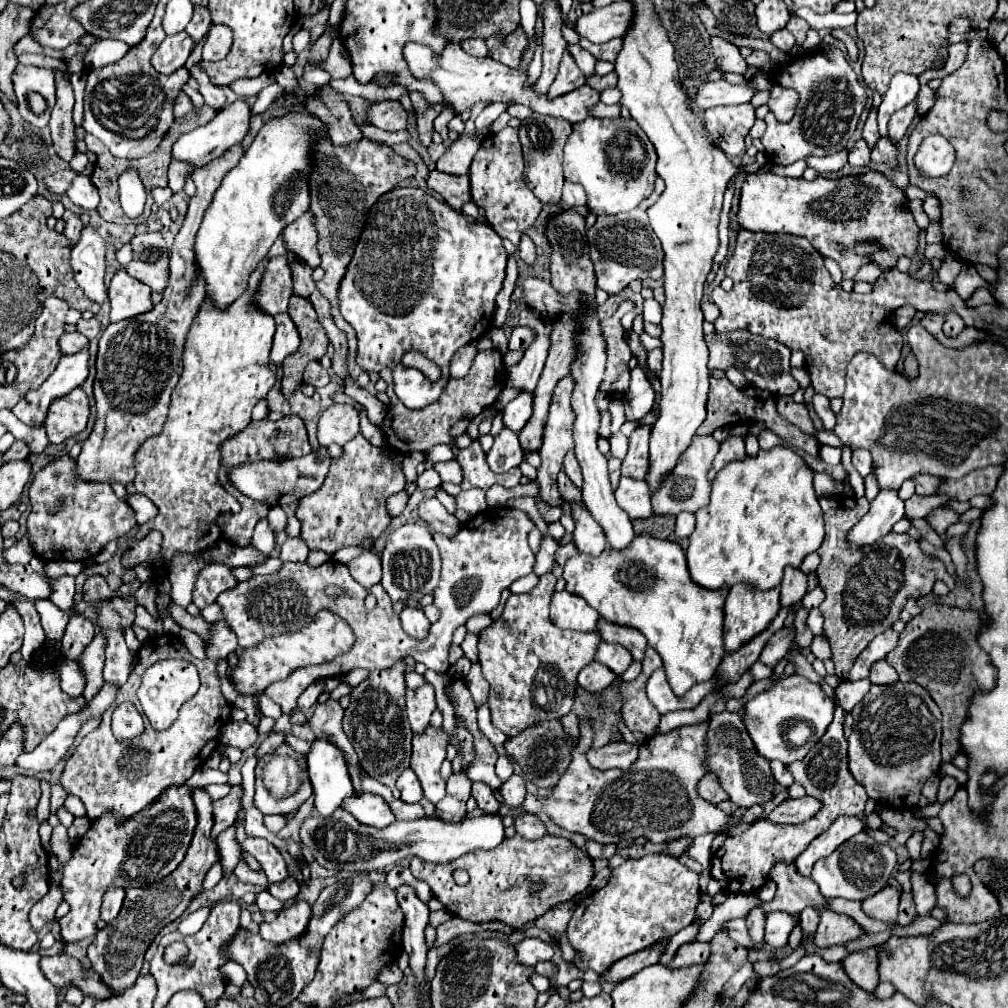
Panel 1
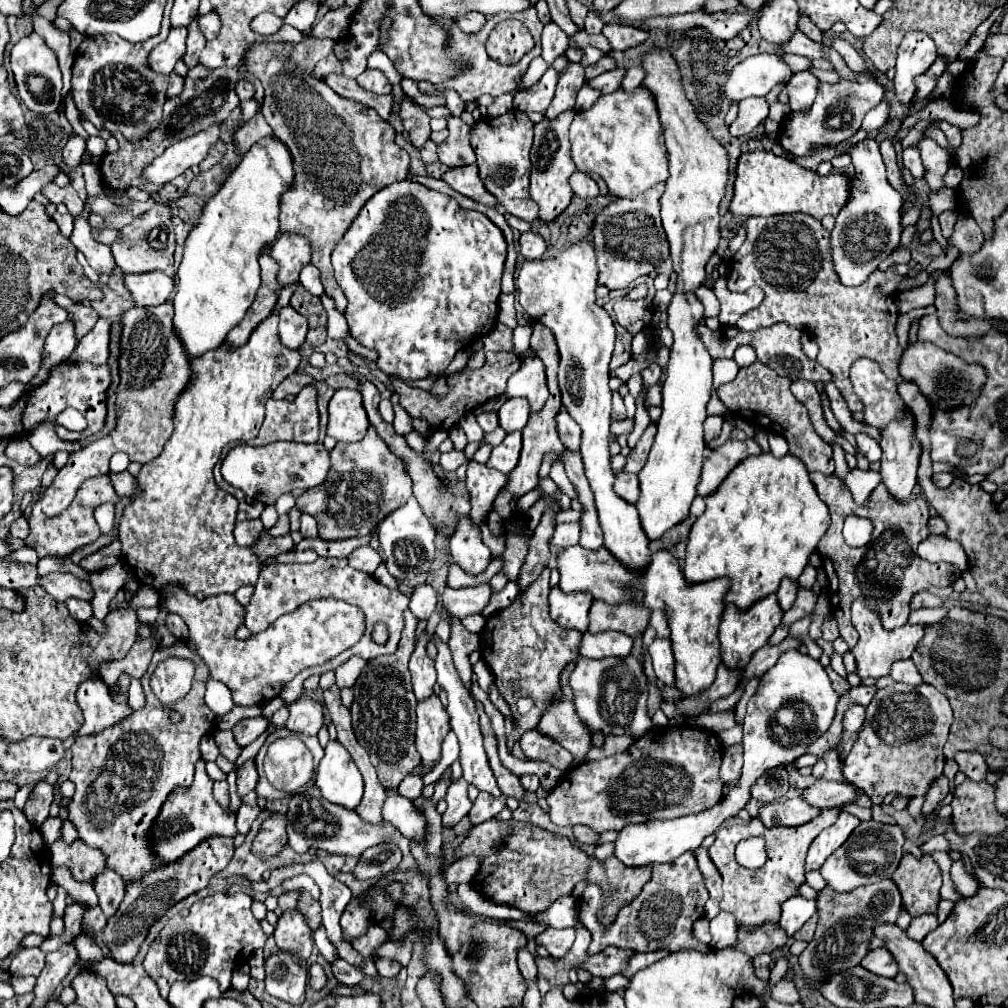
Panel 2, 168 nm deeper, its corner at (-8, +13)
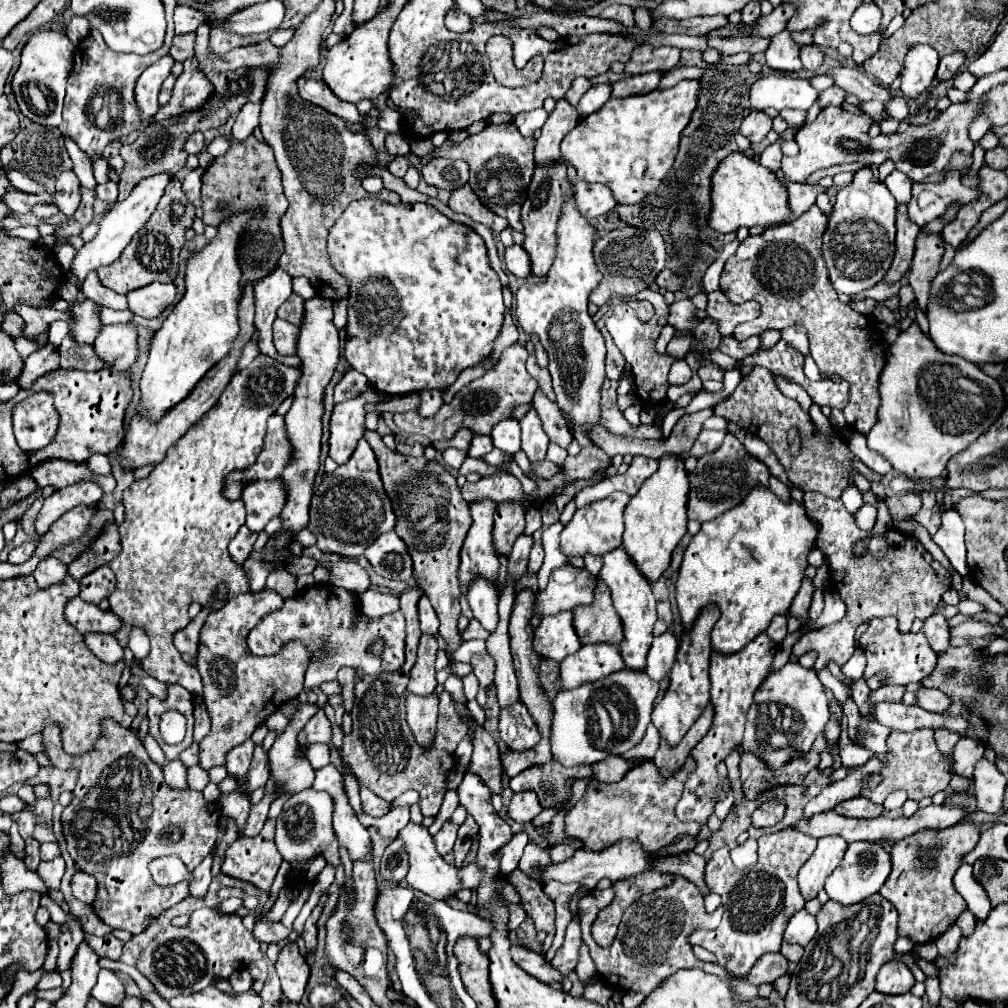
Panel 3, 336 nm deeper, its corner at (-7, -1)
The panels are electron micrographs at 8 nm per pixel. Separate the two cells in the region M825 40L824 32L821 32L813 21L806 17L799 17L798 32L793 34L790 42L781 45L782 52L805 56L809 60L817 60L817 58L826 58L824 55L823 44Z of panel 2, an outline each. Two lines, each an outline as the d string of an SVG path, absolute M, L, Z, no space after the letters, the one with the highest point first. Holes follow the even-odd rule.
M799 17L798 31L803 31L803 34L810 38L812 42L823 43L825 40L824 32L821 32L813 21L808 20L806 17Z
M798 31L793 34L790 42L786 42L786 45L781 45L782 52L789 54L796 54L799 56L805 56L809 60L817 60L817 58L826 58L824 55L823 43L812 42L810 38L807 38L803 31Z

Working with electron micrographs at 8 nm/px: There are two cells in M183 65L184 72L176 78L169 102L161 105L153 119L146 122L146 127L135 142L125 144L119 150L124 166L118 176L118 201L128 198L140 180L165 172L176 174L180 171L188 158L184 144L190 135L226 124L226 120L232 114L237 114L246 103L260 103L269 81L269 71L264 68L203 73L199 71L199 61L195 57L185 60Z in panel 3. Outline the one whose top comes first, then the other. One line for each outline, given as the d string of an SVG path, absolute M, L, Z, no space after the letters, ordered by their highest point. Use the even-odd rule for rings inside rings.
M193 57L185 60L183 65L184 72L176 78L169 102L161 105L158 113L153 116L153 121L160 122L200 108L213 95L212 85L205 73L199 71L199 61Z
M239 68L226 73L210 71L205 73L205 76L212 85L213 95L210 95L202 107L160 122L148 120L146 127L135 142L125 144L120 148L119 155L124 160L124 166L118 176L118 201L128 198L140 180L165 172L176 174L180 171L188 158L188 152L184 151L184 144L190 135L194 132L203 133L206 130L219 128L227 123L226 120L232 114L237 114L246 103L260 103L269 81L269 71L264 68Z

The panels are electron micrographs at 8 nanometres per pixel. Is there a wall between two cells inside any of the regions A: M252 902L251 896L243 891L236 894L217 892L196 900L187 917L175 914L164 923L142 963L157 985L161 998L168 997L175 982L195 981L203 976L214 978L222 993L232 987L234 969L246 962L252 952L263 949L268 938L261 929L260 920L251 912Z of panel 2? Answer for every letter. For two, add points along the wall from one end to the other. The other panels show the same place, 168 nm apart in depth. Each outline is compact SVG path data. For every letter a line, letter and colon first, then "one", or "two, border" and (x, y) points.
A: one

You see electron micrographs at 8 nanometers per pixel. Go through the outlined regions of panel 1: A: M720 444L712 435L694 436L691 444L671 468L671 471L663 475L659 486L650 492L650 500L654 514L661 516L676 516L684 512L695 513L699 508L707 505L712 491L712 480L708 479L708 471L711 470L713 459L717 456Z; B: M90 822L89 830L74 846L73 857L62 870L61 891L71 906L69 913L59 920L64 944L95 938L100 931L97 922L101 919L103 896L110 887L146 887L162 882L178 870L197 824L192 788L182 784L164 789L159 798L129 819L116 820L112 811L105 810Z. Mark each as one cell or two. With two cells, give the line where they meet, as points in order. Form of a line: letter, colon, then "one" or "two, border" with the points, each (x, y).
A: one
B: one

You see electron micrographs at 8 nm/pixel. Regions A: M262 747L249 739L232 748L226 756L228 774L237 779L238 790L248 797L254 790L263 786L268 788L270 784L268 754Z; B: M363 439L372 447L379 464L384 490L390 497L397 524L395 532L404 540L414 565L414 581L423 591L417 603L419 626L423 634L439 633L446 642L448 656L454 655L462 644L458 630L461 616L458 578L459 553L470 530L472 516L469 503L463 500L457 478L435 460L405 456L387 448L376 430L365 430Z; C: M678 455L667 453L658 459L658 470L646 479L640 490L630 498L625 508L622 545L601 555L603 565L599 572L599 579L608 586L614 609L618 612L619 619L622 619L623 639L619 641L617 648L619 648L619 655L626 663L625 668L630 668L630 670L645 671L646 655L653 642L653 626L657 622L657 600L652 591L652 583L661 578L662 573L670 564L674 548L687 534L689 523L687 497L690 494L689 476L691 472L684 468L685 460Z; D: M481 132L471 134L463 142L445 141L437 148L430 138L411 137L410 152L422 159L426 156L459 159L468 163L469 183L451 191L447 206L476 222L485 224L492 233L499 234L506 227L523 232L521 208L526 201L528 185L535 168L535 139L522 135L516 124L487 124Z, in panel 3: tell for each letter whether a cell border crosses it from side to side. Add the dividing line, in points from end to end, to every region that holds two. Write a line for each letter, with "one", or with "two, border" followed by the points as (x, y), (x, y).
A: two, border (257, 745), (253, 750), (246, 772), (243, 791)
B: two, border (423, 595), (429, 600), (438, 618), (438, 632)
C: two, border (621, 546), (638, 570), (651, 583)
D: two, border (469, 183), (471, 190), (479, 201), (501, 215), (509, 225)

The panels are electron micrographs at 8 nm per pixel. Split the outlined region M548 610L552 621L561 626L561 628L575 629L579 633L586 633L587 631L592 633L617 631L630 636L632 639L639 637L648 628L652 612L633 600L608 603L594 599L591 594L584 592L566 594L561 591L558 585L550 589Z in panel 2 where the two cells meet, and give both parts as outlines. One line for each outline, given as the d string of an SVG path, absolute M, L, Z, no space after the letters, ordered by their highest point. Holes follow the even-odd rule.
M558 585L553 587L548 596L548 610L552 621L561 628L575 629L579 633L586 633L593 599L592 595L588 593L566 594Z
M593 599L588 615L588 632L617 631L634 639L648 628L651 612L633 600L608 603Z

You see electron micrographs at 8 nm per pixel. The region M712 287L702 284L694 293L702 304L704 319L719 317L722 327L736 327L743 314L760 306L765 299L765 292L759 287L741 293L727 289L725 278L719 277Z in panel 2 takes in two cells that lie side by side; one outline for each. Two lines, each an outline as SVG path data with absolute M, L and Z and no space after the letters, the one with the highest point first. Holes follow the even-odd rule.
M719 277L712 287L712 292L720 301L719 319L722 327L736 327L743 314L760 306L765 299L765 292L759 287L750 287L741 293L727 289L725 278Z
M702 284L694 293L702 304L704 319L720 317L720 301L709 286Z

